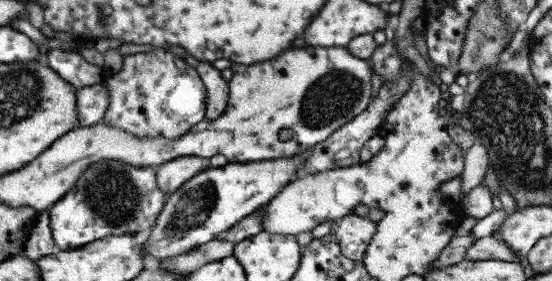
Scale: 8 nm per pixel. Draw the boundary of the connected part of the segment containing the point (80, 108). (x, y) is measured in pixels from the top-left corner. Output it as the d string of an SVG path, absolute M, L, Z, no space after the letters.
M103 84L76 89L78 127L99 124L108 106L108 89Z

